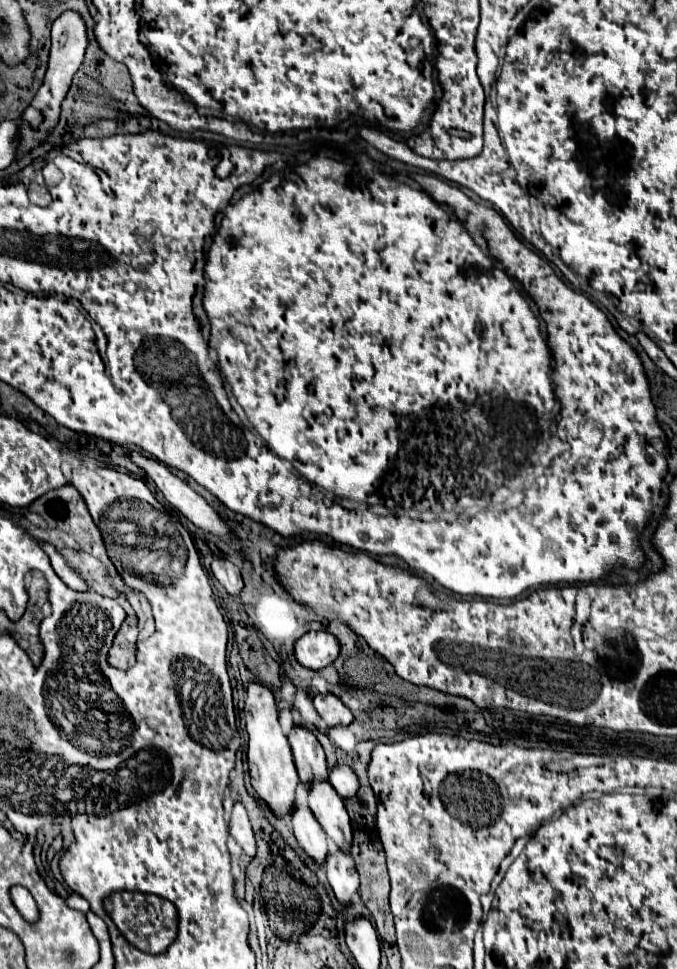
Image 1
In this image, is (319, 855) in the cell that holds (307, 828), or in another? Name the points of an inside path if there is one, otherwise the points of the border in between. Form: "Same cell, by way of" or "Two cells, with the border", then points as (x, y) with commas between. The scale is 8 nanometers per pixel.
Same cell, by way of (315, 842)

